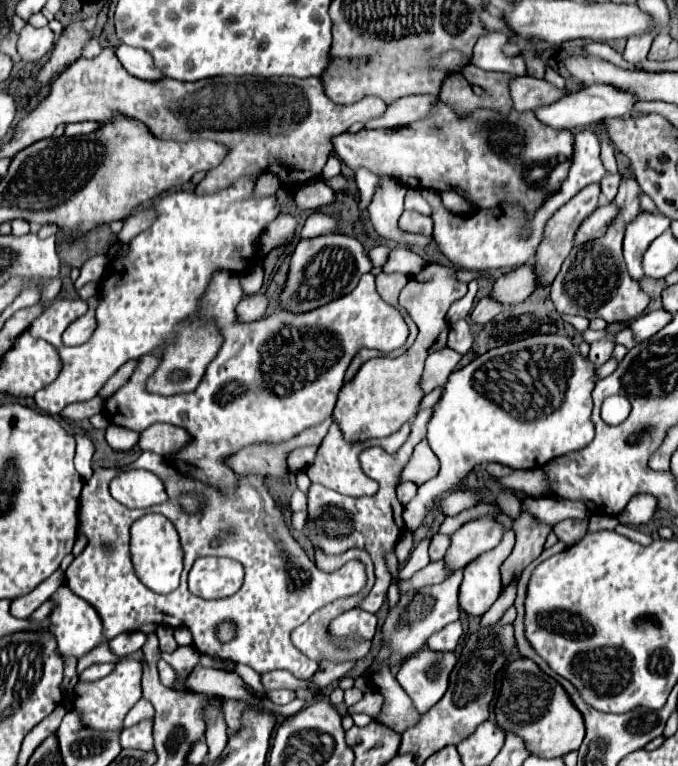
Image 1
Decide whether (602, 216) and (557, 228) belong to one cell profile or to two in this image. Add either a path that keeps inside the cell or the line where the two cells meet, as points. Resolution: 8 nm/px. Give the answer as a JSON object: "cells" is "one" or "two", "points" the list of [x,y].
{"cells":"two","points":[[575,246],[576,233],[579,231],[580,225],[596,209],[598,209],[600,203],[602,202]]}

